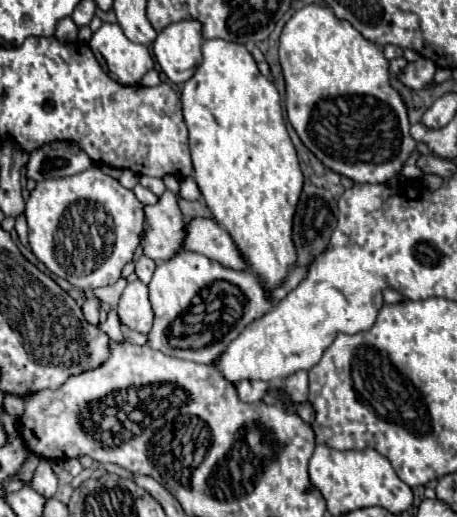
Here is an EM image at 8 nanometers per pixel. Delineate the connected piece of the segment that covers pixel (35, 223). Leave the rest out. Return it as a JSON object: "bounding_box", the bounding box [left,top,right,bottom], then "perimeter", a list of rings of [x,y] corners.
{"bounding_box":[25,166,145,292],"perimeter":[[[93,166],[81,174],[69,178],[51,178],[37,182],[25,204],[29,224],[29,246],[33,254],[57,276],[69,280],[75,288],[89,292],[95,288],[111,286],[123,272],[123,266],[133,258],[135,248],[141,244],[145,212],[143,204],[131,190],[125,190],[113,176],[103,174],[99,166]]]}

